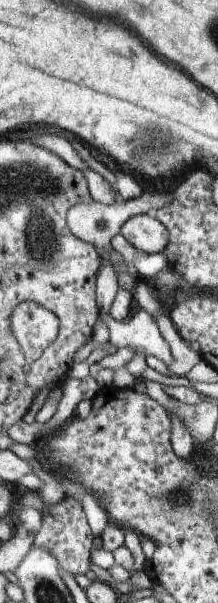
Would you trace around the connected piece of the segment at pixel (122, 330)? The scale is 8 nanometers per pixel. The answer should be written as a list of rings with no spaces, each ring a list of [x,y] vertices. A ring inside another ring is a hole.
[[[142,308],[125,322],[115,320],[110,314],[101,316],[101,321],[106,322],[110,328],[111,341],[105,348],[108,354],[114,349],[123,347],[134,350],[136,354],[134,360],[125,364],[124,367],[138,379],[142,380],[142,374],[148,370],[147,359],[150,356],[162,360],[166,366],[174,362],[170,344],[162,336],[156,318],[152,318]]]

